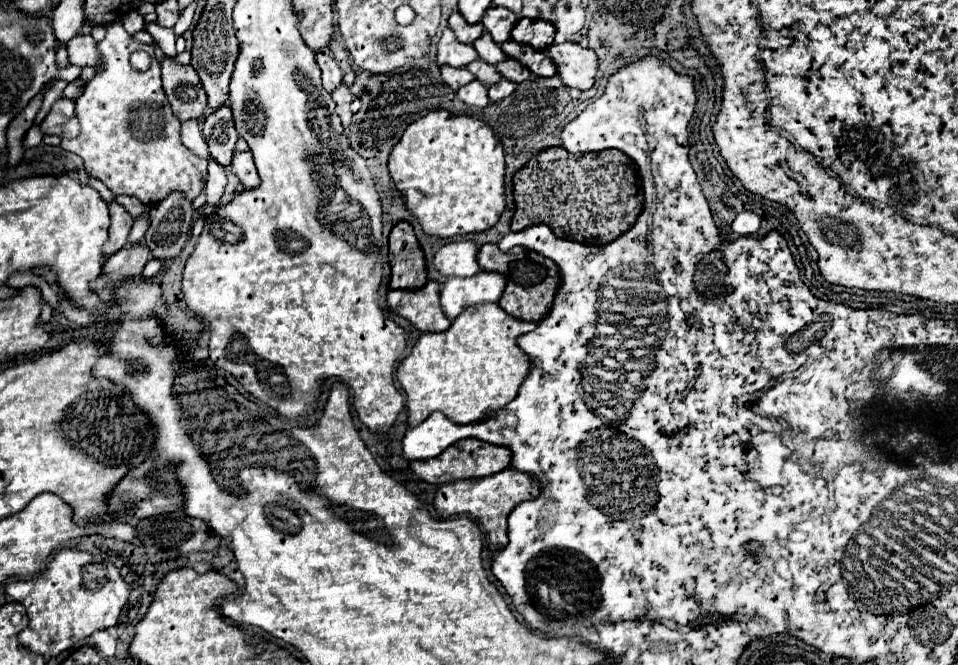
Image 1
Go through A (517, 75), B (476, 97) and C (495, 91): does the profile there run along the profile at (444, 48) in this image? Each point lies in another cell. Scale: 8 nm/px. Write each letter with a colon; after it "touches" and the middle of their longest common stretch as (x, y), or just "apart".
A: apart
B: apart
C: apart

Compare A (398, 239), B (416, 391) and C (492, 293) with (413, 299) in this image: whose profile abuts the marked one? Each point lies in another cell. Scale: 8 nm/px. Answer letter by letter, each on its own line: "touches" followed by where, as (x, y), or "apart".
A: touches (408, 289)
B: touches (437, 331)
C: touches (441, 307)

